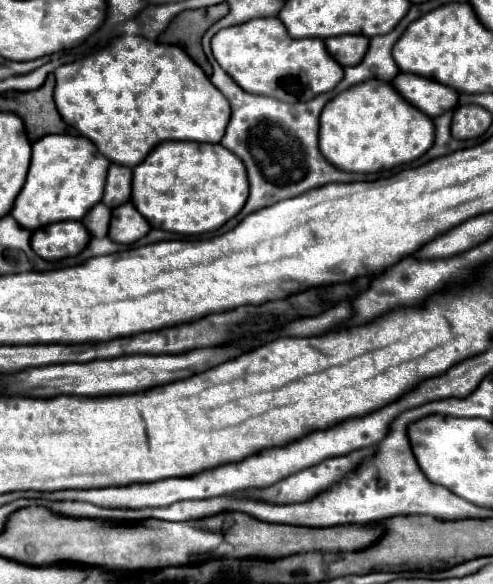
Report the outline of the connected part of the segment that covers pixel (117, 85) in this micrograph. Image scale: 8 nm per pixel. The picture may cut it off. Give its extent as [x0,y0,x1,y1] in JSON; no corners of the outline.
[55,35,231,169]

